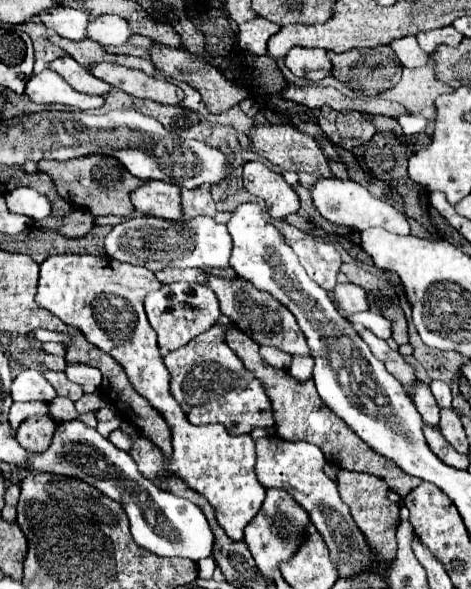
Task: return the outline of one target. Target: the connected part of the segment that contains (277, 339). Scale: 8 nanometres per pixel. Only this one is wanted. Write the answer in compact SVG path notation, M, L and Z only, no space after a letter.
M207 275L207 279L203 281L207 287L211 287L219 299L219 307L221 313L233 323L237 325L237 329L241 329L247 337L251 337L257 345L269 345L269 347L277 347L289 355L299 355L299 357L309 357L311 349L297 325L297 319L293 317L293 313L289 313L283 305L279 305L279 301L275 301L275 297L271 297L265 291L255 289L249 281L235 277L235 279L221 279L215 275Z

